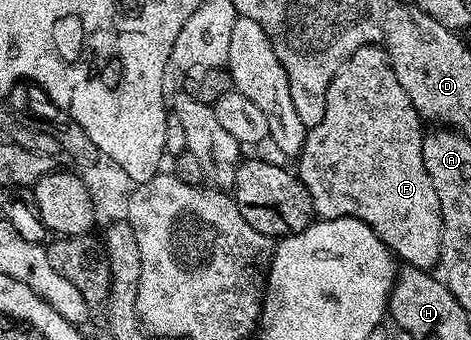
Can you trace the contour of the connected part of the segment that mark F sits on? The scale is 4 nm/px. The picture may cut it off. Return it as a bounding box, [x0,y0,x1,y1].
[295,62,443,269]

